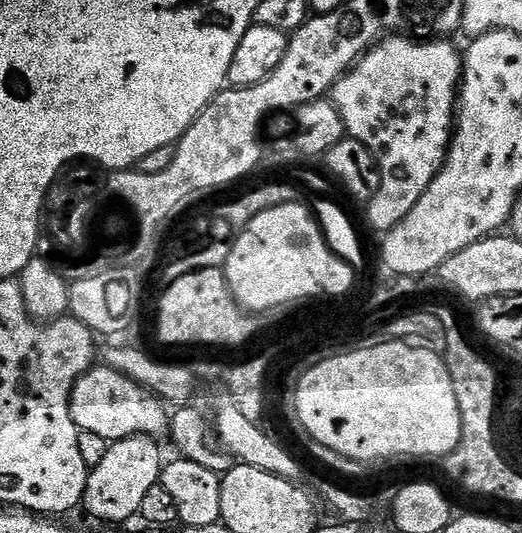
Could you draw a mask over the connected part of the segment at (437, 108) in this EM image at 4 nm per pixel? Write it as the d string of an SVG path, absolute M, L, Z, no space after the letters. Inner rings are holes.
M391 34L386 38L380 39L371 45L358 60L352 64L351 68L335 83L335 87L329 93L329 99L335 108L341 114L343 126L346 135L350 139L361 142L371 151L373 158L379 163L379 173L381 174L381 186L377 190L377 194L373 199L366 201L367 220L373 227L379 231L379 234L386 234L391 229L396 228L405 218L405 214L409 214L409 210L413 210L413 206L417 206L417 202L421 198L421 194L425 194L425 190L429 186L429 182L433 182L433 178L443 169L443 159L447 157L447 149L451 147L451 133L455 123L455 101L459 94L459 85L463 74L463 62L461 59L460 49L455 49L451 45L452 41L447 38L432 38L429 40L417 40L402 34Z

